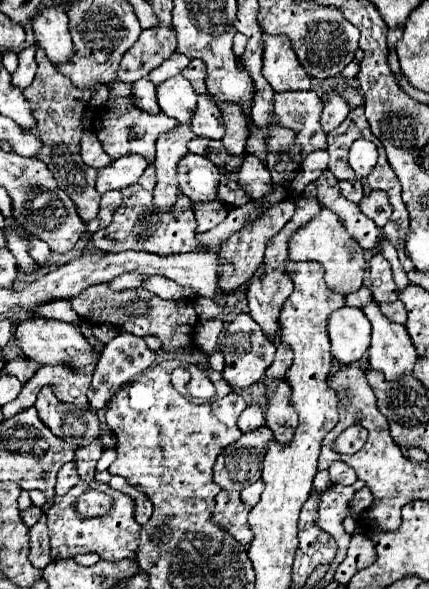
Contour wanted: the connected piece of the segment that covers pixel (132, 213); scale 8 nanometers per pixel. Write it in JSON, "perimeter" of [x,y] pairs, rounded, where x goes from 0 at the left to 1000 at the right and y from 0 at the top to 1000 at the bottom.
{"perimeter":[[[343,282],[333,299],[310,312],[282,323],[287,343],[263,363],[263,377],[212,401],[217,414],[240,428],[287,428],[287,424],[333,424],[352,431],[399,435],[422,428],[464,424],[459,411],[459,377],[450,367],[450,346],[431,329],[413,333],[413,346],[394,360],[366,360],[357,350],[357,319],[361,319],[361,285]]]}

